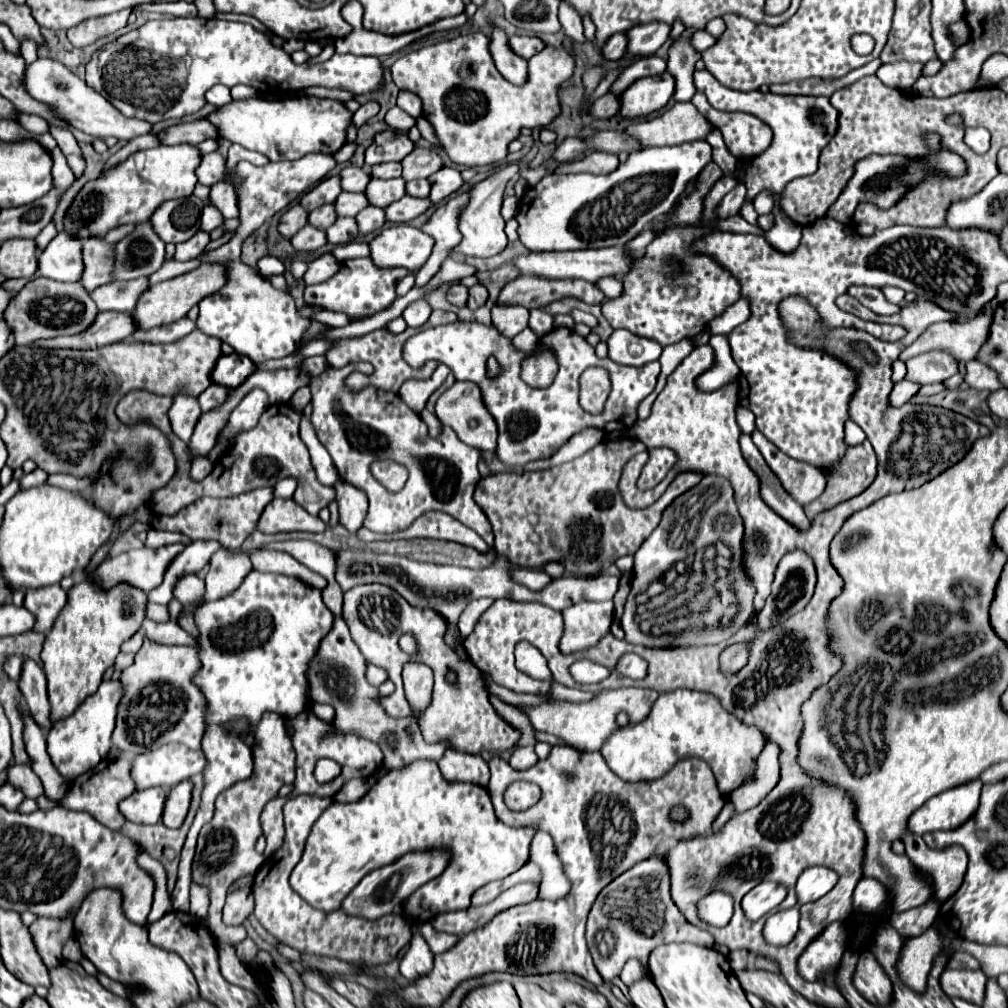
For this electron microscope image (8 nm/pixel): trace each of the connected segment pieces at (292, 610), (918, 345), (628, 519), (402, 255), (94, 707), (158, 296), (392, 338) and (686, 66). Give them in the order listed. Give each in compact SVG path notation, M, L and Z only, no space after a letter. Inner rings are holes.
M252 570L242 586L230 594L228 598L208 602L194 612L194 622L198 626L198 636L196 636L196 650L200 658L200 670L194 674L192 682L200 686L204 698L206 698L206 732L202 738L202 752L208 760L208 766L204 770L204 792L202 792L202 802L200 810L194 818L194 824L186 836L180 864L178 864L178 882L172 892L172 906L178 912L188 912L190 900L190 872L192 872L192 858L194 858L194 848L196 848L196 838L200 828L212 820L214 814L214 802L220 792L230 788L232 784L250 778L252 774L252 750L246 746L242 734L230 730L230 722L234 720L248 720L250 732L256 730L260 718L264 712L276 712L280 716L292 718L302 712L310 710L310 684L308 684L308 664L316 656L320 640L332 630L334 616L322 602L322 594L316 588L306 586L298 578L290 576L280 576L280 574L262 574Z
M982 314L972 322L936 322L920 334L920 338L904 348L899 359L906 362L912 356L930 350L948 350L958 362L975 359L980 347L988 340L988 330L992 324L992 314ZM976 342L982 342L980 346Z
M624 438L620 442L604 440L592 450L588 450L584 456L550 470L520 472L520 474L498 472L482 478L474 490L474 502L482 508L482 512L488 516L492 524L496 536L494 550L498 554L508 556L520 568L542 568L548 562L558 562L564 566L568 574L582 574L582 576L598 576L602 570L608 570L616 562L616 558L634 554L640 548L640 544L654 532L668 504L672 504L680 494L684 494L704 478L704 474L700 472L686 472L682 474L680 480L678 474L662 494L662 504L652 504L644 510L628 508L620 496L618 480L624 464L644 448L646 446L634 438Z
M390 224L368 246L376 266L418 272L432 252L432 238L414 226Z
M104 680L98 692L88 696L72 716L54 722L47 735L47 752L64 778L69 781L75 780L80 774L92 770L92 766L106 758L112 746L110 736L116 724L116 706L120 704L122 696L124 686L120 680Z
M204 262L200 268L196 268L192 272L186 272L178 278L172 278L172 280L152 286L146 294L140 296L140 300L136 304L136 310L134 310L136 324L140 328L154 328L154 326L162 326L166 322L176 322L178 318L184 318L192 306L196 306L202 298L214 294L216 290L220 290L224 286L226 274L228 274L228 264Z
M380 328L380 330L374 330L374 332L370 332L366 336L360 336L360 338L334 340L334 348L326 356L328 356L330 366L334 366L334 368L342 368L350 362L370 362L374 366L374 372L376 372L376 388L388 390L388 392L398 392L404 380L408 380L408 378L428 378L434 372L434 366L438 366L438 362L426 362L420 368L412 368L412 366L408 366L408 362L404 362L402 348L404 348L404 342L412 334L416 334L414 328L408 328L402 334L390 334L386 328Z
M688 30L670 46L668 50L668 72L676 78L674 100L690 100L696 92L694 88L694 66L700 60L700 52L690 44L690 38L696 30Z

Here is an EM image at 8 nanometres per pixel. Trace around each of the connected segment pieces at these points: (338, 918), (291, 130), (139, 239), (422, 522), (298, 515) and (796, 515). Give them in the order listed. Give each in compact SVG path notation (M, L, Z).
M294 796L284 804L286 838L284 844L258 868L254 876L254 886L252 886L256 898L254 916L280 944L286 944L298 952L332 956L348 964L360 962L366 966L380 966L390 962L398 954L398 950L410 942L410 922L404 916L388 914L372 922L366 918L348 916L342 910L320 912L310 904L306 904L288 884L292 868L302 858L304 844L312 824L330 804L334 804L334 798L318 798L318 796Z
M294 96L294 98L282 98L282 100L260 100L260 98L248 98L248 100L232 100L226 106L216 108L216 112L206 116L216 130L220 130L220 138L230 140L232 144L240 144L248 150L260 152L270 162L278 160L298 160L310 152L322 152L322 154L334 154L344 146L346 142L346 128L352 122L352 112L342 106L338 100L322 100L312 96Z
M138 222L130 234L116 244L114 280L142 278L164 264L164 242L152 230L152 222Z
M426 512L418 520L414 520L408 530L404 530L404 538L434 538L434 540L458 542L478 552L488 550L488 546L478 534L474 534L464 524L460 524L456 518L444 512Z
M274 498L264 508L258 522L258 530L264 534L298 532L298 530L322 533L325 529L324 522L318 516L310 516L294 500L284 500L284 498Z
M742 434L740 446L742 446L742 454L744 454L748 466L760 478L760 494L762 494L762 500L776 514L780 514L782 518L786 518L790 524L794 524L800 530L807 530L810 526L810 520L805 515L803 507L782 488L780 480L768 468L768 464L764 462L760 450L754 446L752 438L746 436L746 434Z

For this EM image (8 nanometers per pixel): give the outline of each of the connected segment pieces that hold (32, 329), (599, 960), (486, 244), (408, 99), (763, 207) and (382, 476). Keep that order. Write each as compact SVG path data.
M36 278L34 282L26 284L10 302L10 306L4 312L4 320L14 330L16 344L26 346L42 338L80 334L88 330L88 326L92 326L96 314L98 306L96 302L92 302L88 290L84 290L80 282L56 282L50 278Z
M652 856L652 858L636 864L634 868L630 868L628 872L624 872L622 876L618 876L614 882L610 882L600 892L600 896L594 902L594 908L592 908L590 916L594 914L594 916L600 916L600 918L606 918L608 930L616 938L616 946L614 946L614 952L610 956L600 956L600 952L596 948L596 940L592 938L594 932L596 932L596 920L594 920L588 926L588 936L590 936L588 948L592 952L594 964L596 964L598 972L602 974L604 982L610 982L614 976L618 976L628 958L632 958L632 956L648 956L660 944L668 944L668 942L692 942L692 944L700 944L700 946L708 946L708 948L714 944L714 938L706 930L690 926L678 912L676 912L674 920L666 922L666 918L664 918L664 922L660 924L660 928L654 930L652 922L660 920L656 904L674 904L672 898L670 898L670 874L668 874L668 866L664 862L664 856Z
M517 163L508 164L500 170L496 170L494 174L490 174L488 178L484 178L482 182L472 186L470 196L468 196L468 204L460 212L462 242L456 246L456 250L452 254L488 258L488 256L500 254L506 248L508 240L506 240L506 234L504 234L504 218L500 214L500 206L502 206L502 196L504 196L506 184L513 178L513 174L518 174L518 172L519 166Z
M400 92L398 94L398 106L404 112L408 112L412 118L420 118L422 116L422 100L412 92Z
M762 190L762 192L754 198L754 208L756 208L756 212L758 212L758 214L768 214L768 212L772 212L774 204L768 204L768 202L772 202L772 192Z
M376 460L376 462L372 462L370 472L390 492L398 492L406 484L406 480L408 480L406 466L400 466L398 462L392 462L392 460Z

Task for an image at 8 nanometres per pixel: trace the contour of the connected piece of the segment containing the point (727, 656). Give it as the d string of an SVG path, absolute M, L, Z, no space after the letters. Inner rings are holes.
M744 644L728 646L720 656L724 672L738 672L740 668L746 666L746 660L748 660L748 648Z

